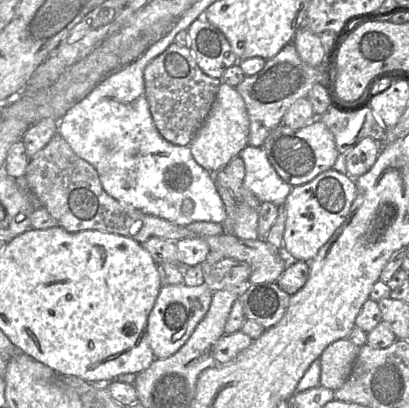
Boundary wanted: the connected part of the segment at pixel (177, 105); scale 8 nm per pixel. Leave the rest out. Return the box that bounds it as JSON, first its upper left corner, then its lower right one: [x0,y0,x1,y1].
[144,42,220,146]

